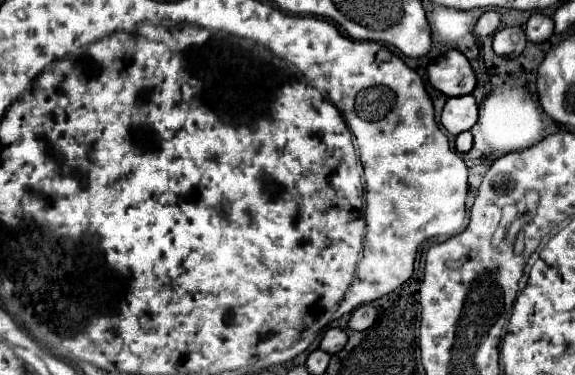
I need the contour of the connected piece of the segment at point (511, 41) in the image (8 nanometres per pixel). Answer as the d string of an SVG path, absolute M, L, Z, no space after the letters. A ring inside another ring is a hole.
M505 27L493 35L493 51L501 57L517 57L527 43L523 29Z

